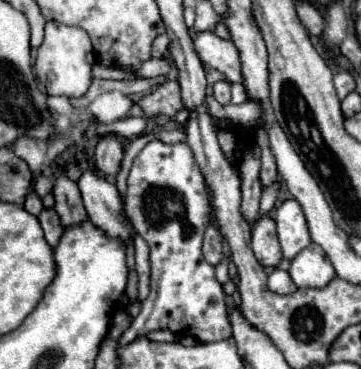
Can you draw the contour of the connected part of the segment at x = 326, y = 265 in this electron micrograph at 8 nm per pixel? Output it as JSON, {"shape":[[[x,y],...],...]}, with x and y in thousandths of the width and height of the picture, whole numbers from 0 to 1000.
{"shape":[[[881,661],[842,672],[809,705],[809,726],[798,737],[825,780],[898,780],[931,753],[920,710],[898,694],[898,678]]]}

